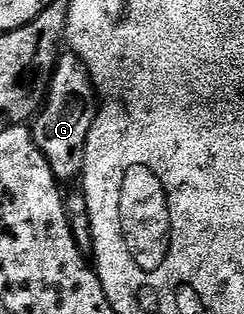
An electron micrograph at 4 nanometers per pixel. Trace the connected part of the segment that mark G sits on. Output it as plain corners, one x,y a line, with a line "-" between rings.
68,50
58,55
47,84
48,88
49,101
36,113
31,131
58,182
76,181
83,170
87,134
91,134
91,126
97,117
99,107
97,90
93,86
93,79
87,66
74,52

